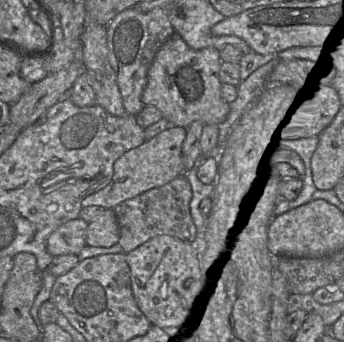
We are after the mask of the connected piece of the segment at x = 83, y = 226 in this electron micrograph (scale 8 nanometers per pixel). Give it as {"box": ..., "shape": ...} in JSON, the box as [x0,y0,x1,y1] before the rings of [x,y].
{"box":[46,218,88,257],"shape":[[[81,218],[70,220],[53,231],[46,242],[46,248],[53,257],[78,255],[86,246],[85,236],[88,223]]]}

